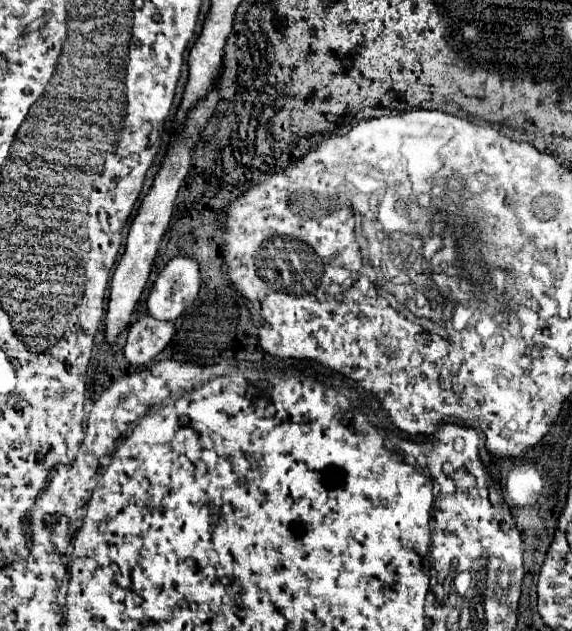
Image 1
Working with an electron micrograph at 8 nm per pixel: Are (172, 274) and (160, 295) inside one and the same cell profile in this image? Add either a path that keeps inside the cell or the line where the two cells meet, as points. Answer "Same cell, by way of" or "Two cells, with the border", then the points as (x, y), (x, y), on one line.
Same cell, by way of (167, 285)

